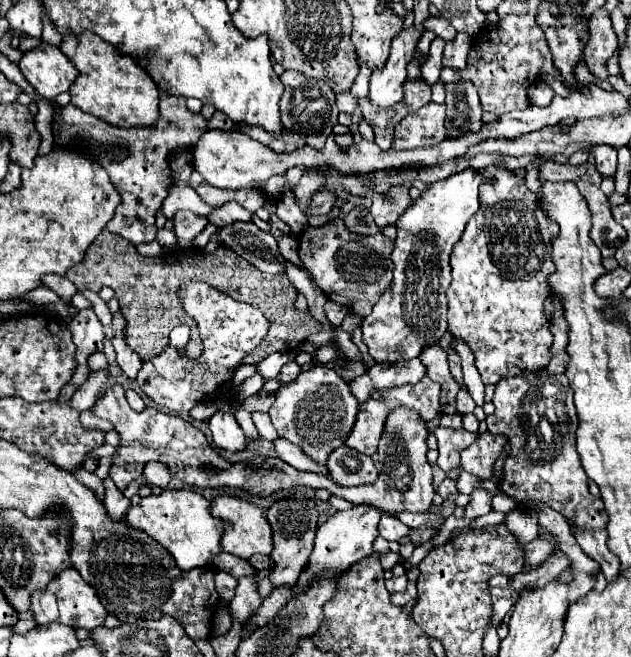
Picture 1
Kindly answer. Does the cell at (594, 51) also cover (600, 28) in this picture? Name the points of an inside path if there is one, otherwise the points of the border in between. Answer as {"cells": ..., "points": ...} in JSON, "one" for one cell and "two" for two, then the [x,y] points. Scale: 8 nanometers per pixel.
{"cells":"one","points":[[598,53]]}

